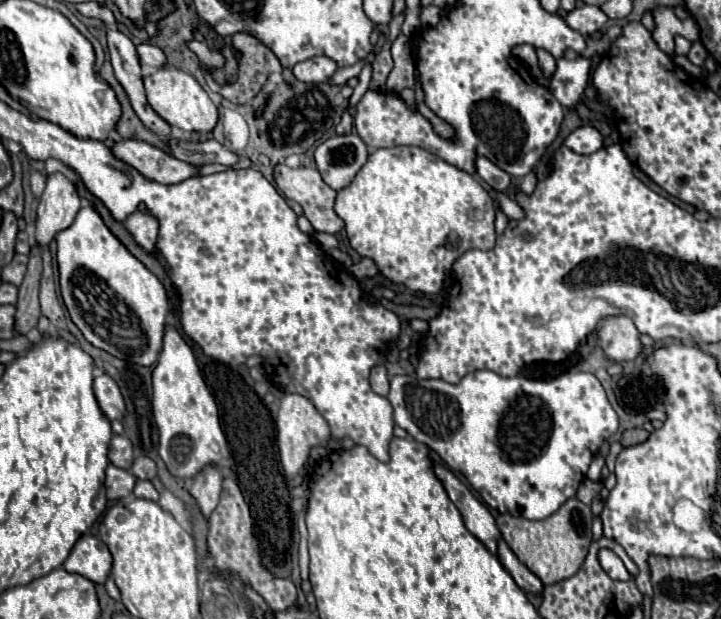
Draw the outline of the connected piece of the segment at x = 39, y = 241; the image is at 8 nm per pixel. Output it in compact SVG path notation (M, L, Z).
M61 173L49 175L37 207L37 221L33 235L35 245L47 247L59 231L67 229L73 223L79 209L81 199L75 191L75 185Z

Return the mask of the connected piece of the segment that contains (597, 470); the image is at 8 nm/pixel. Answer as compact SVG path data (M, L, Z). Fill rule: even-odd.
M595 455L595 457L593 457L593 461L591 461L591 465L589 465L587 479L591 479L591 481L597 481L597 479L599 479L599 475L601 475L601 469L603 469L603 465L605 465L605 459L603 459L601 455Z

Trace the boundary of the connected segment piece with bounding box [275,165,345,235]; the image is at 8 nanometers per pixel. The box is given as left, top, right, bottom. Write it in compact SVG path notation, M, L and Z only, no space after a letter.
M277 165L275 167L275 183L281 189L281 193L291 199L297 201L303 207L303 215L311 221L313 229L319 233L329 233L329 235L337 235L339 231L343 231L345 223L337 217L337 213L333 211L335 205L335 191L321 179L317 169L311 167L299 167L299 169L289 169L287 165Z

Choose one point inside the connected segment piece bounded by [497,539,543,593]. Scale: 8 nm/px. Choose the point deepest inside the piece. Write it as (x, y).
(523, 577)

